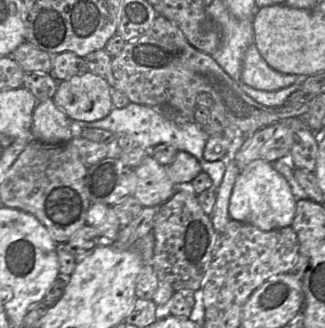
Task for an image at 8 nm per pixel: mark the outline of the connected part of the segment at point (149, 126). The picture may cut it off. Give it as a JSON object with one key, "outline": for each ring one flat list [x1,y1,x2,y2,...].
{"outline":[[130,102,122,109,113,108,103,119,94,122,73,122,76,123,76,129,104,129,113,134,126,134,129,136,135,146,145,150,150,150,158,144,168,144,175,147,178,151,185,151,194,156,201,165,202,171,209,175,212,180,212,189,215,191,220,186,226,165,222,160,206,161,203,157,205,145,210,134,206,127,198,125,194,120,184,123,175,123,159,107,151,107]]}

